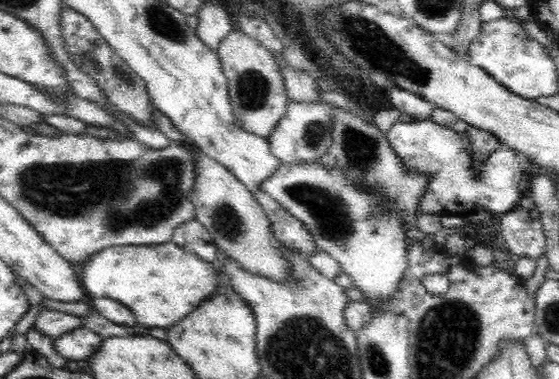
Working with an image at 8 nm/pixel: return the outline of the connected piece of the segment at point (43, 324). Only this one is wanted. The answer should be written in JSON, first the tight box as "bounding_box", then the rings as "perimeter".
{"bounding_box":[32,308,85,339],"perimeter":[[[41,308],[32,328],[57,339],[77,328],[84,327],[85,322],[84,318],[73,314]]]}

